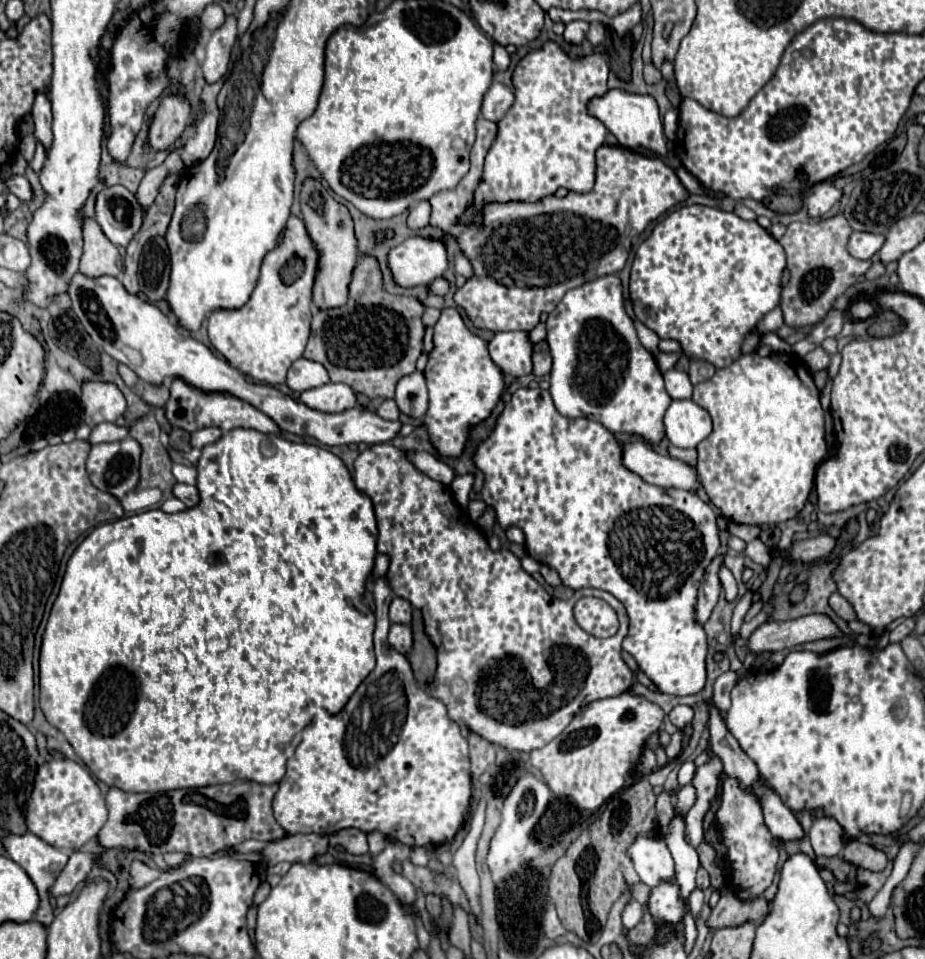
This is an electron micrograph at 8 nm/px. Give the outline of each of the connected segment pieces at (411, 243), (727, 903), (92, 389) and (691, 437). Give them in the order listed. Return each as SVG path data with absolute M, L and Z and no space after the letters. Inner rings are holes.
M413 235L389 251L389 267L401 287L427 285L449 267L445 239Z
M723 893L705 923L709 929L723 929L723 927L739 927L747 921L761 923L765 917L767 903L763 897L755 899L753 903L741 903L733 893Z
M85 383L81 399L85 409L85 423L89 427L115 421L125 411L125 397L113 383Z
M693 399L671 401L665 413L665 433L675 447L697 447L711 433L711 415Z

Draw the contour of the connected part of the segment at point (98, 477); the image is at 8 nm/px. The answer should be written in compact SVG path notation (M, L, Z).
M135 439L93 445L87 457L87 473L91 483L105 493L121 499L139 483L141 447Z

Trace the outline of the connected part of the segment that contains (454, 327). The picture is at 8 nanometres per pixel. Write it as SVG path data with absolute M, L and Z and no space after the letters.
M443 309L435 325L433 351L425 367L425 381L429 389L429 409L423 423L429 441L445 457L461 457L473 427L481 425L497 407L503 395L503 373L491 361L487 343L471 333L457 309Z

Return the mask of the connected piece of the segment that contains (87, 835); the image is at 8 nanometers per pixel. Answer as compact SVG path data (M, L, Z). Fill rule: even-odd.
M53 759L49 763L41 763L37 771L33 799L27 807L27 823L31 833L35 833L53 847L73 851L87 843L91 837L95 837L105 821L105 799L87 767L69 759Z

